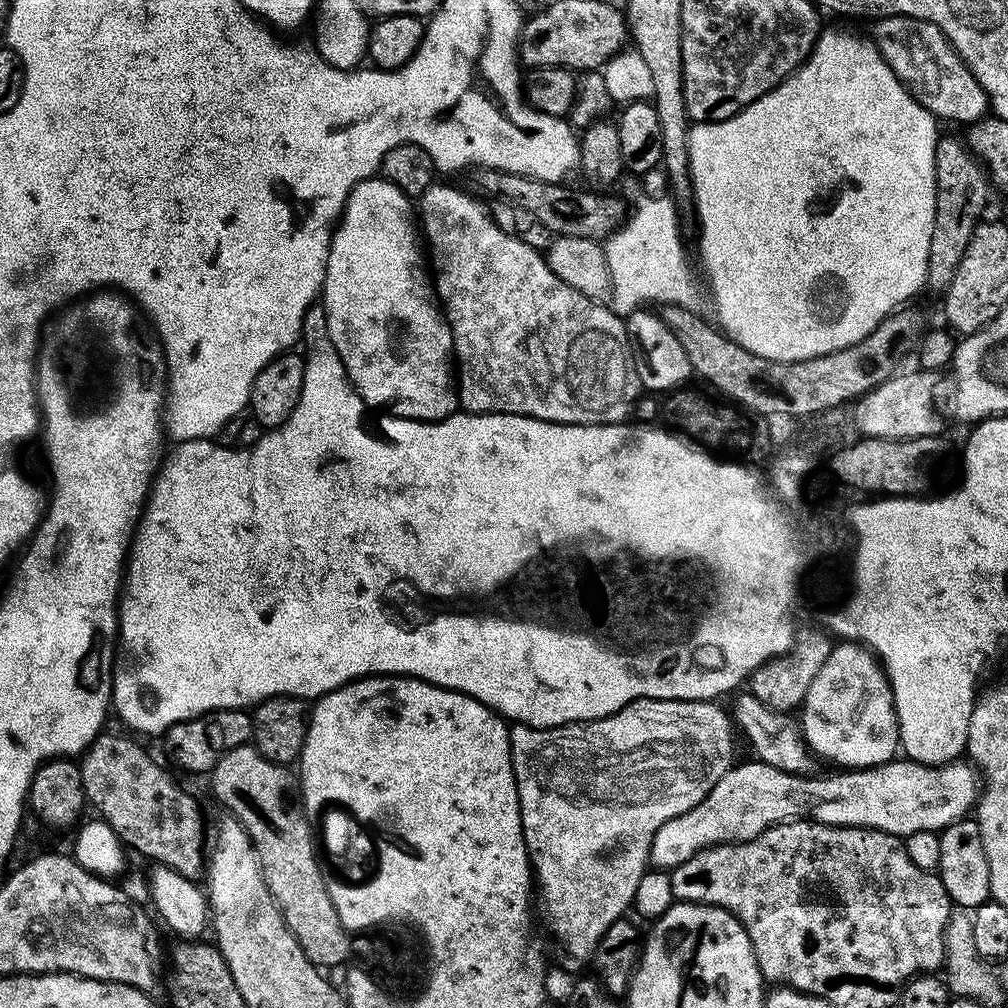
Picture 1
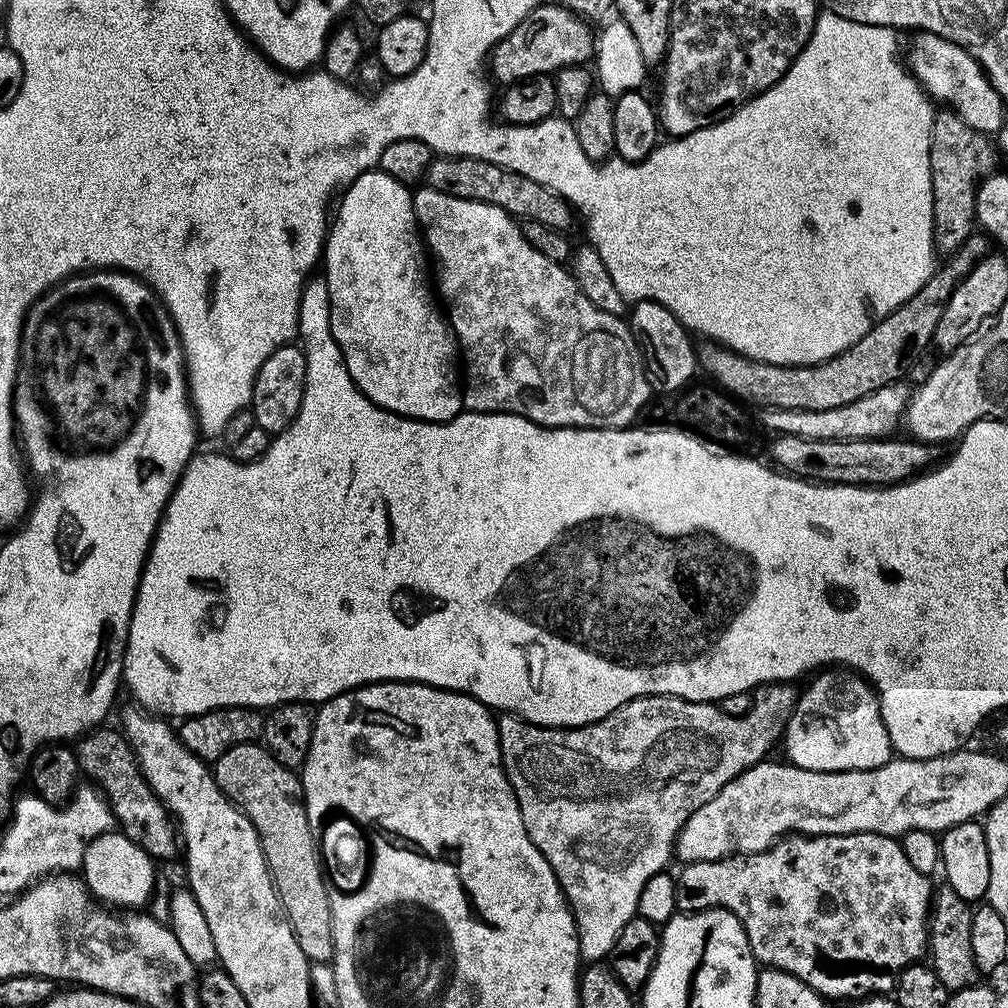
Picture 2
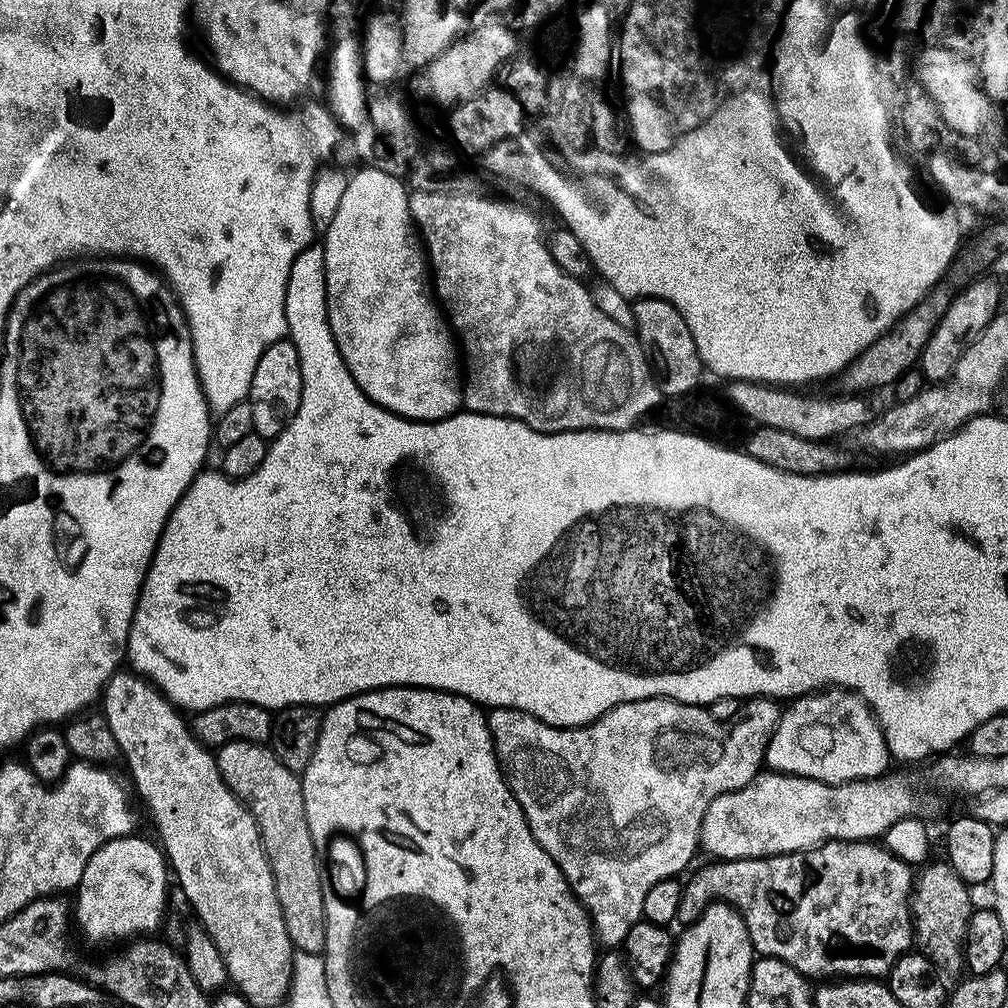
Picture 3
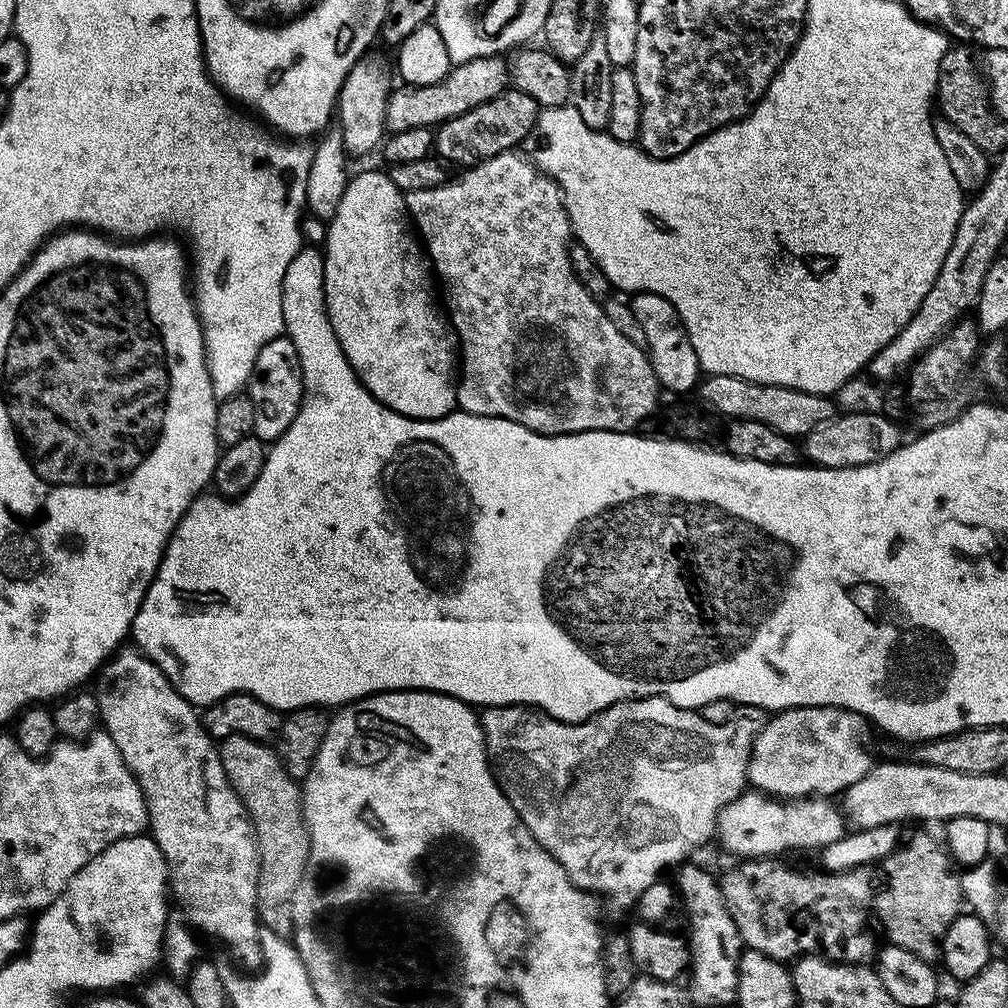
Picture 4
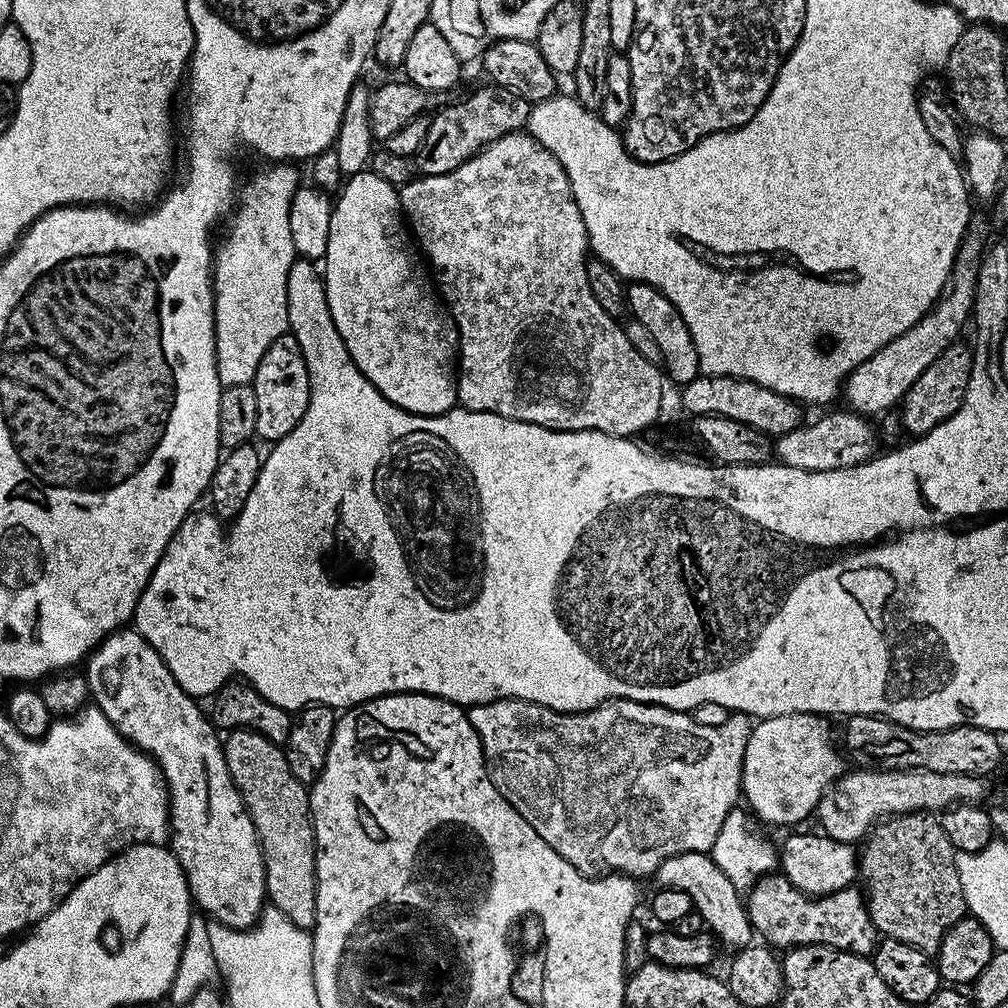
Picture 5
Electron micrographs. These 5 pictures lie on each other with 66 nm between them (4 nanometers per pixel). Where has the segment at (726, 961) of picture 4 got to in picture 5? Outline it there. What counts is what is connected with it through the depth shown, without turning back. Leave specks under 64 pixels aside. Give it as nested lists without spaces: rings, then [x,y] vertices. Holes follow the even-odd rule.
[[[687,852],[662,862],[658,879],[660,888],[680,888],[690,894],[693,909],[702,914],[705,925],[715,933],[723,947],[725,944],[731,950],[739,950],[753,943],[754,929],[748,921],[748,910],[741,891],[726,878],[726,874],[718,868],[709,853]]]

